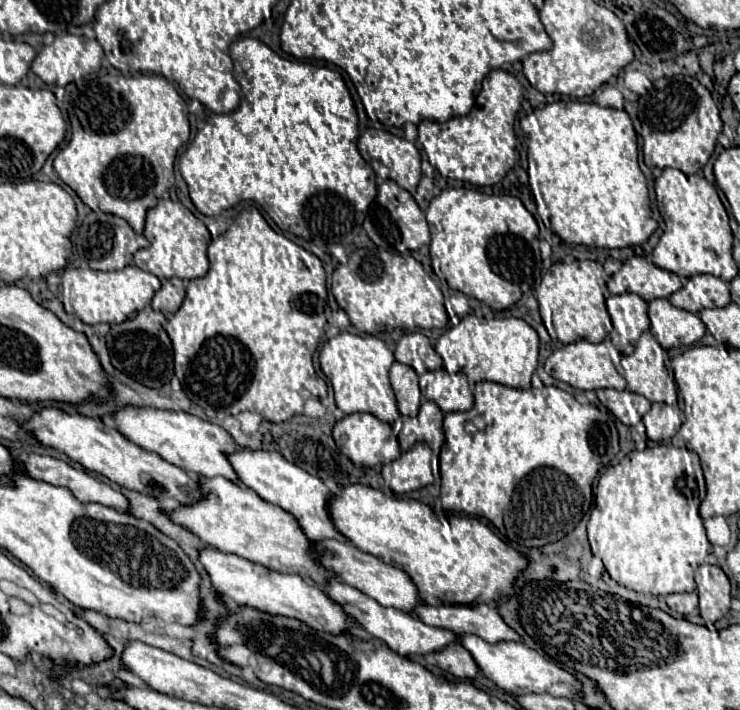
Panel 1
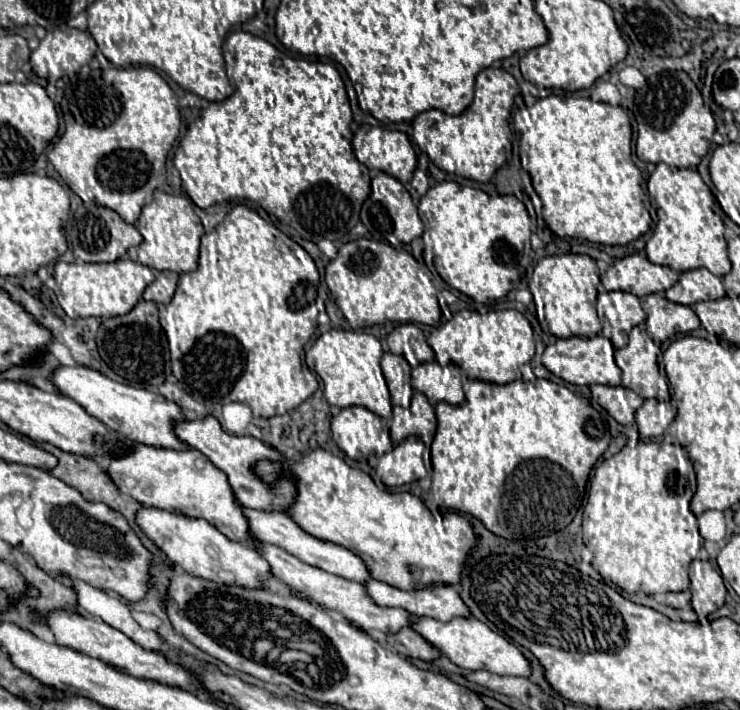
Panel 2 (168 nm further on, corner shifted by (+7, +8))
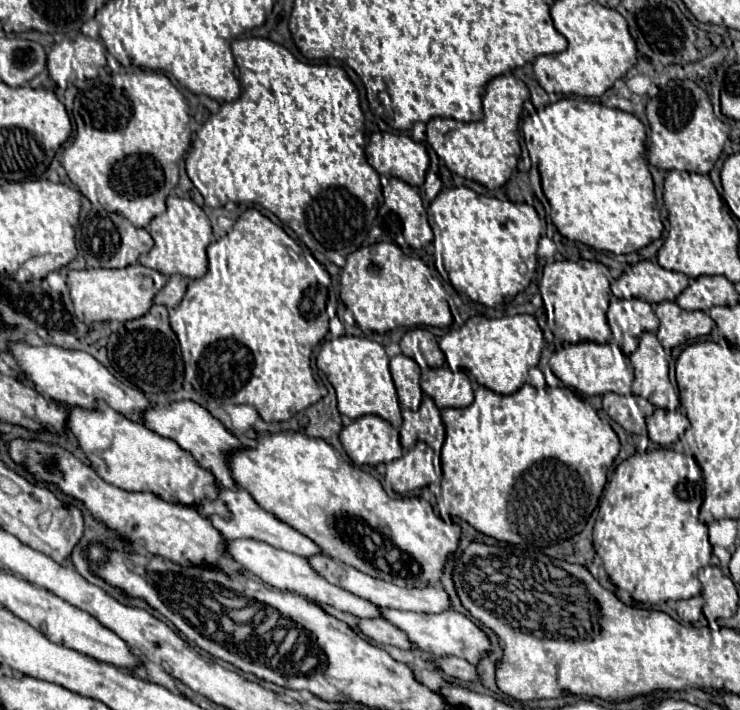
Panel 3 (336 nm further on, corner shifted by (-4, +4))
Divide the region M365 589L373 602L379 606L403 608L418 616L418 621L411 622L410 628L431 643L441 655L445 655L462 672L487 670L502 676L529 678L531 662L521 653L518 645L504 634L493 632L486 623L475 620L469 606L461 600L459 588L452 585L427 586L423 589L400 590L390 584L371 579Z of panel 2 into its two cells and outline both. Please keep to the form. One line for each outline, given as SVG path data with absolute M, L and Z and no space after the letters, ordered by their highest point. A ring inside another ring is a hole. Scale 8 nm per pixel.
M371 579L366 582L365 589L369 596L373 598L373 602L379 604L379 606L403 608L414 616L434 618L443 622L453 620L453 617L472 618L469 606L459 596L459 588L452 585L439 584L439 586L427 586L423 589L410 589L407 591L394 588L390 584L385 584L385 582Z
M418 617L418 621L411 622L410 628L431 643L441 655L445 655L452 664L462 672L487 670L502 676L529 678L531 676L531 662L521 653L518 645L504 634L493 632L486 623L475 618L453 617L453 620L443 622L434 618Z

